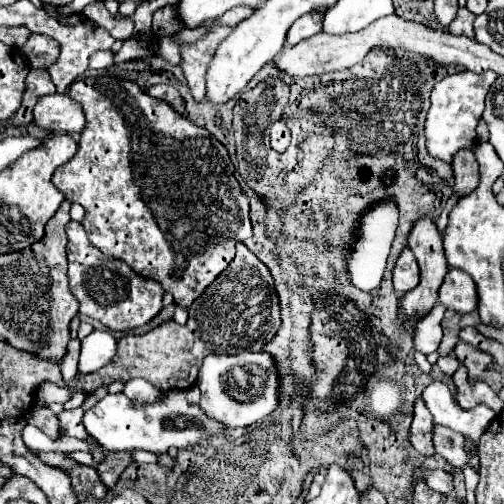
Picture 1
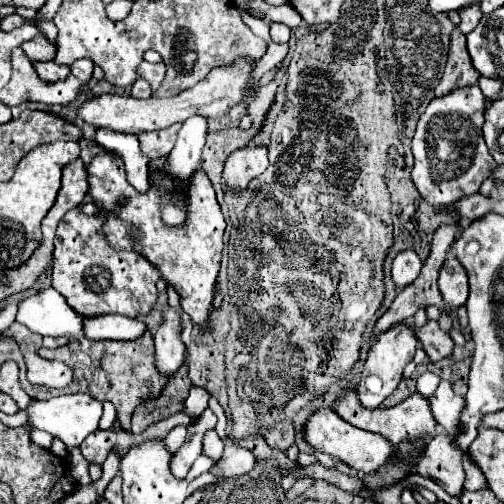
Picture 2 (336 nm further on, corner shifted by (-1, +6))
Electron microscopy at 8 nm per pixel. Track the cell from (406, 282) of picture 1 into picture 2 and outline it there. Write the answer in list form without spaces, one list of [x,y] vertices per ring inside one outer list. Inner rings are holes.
[[[412,250],[400,252],[392,262],[392,280],[394,280],[394,284],[400,286],[400,288],[412,284],[418,278],[420,268],[422,268],[422,260],[416,252],[412,252]]]

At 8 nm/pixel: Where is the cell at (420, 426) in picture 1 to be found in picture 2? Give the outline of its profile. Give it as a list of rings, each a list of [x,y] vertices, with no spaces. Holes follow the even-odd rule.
[[[438,434],[426,442],[424,452],[416,462],[416,472],[442,482],[446,492],[458,496],[464,484],[462,452],[448,434]]]

